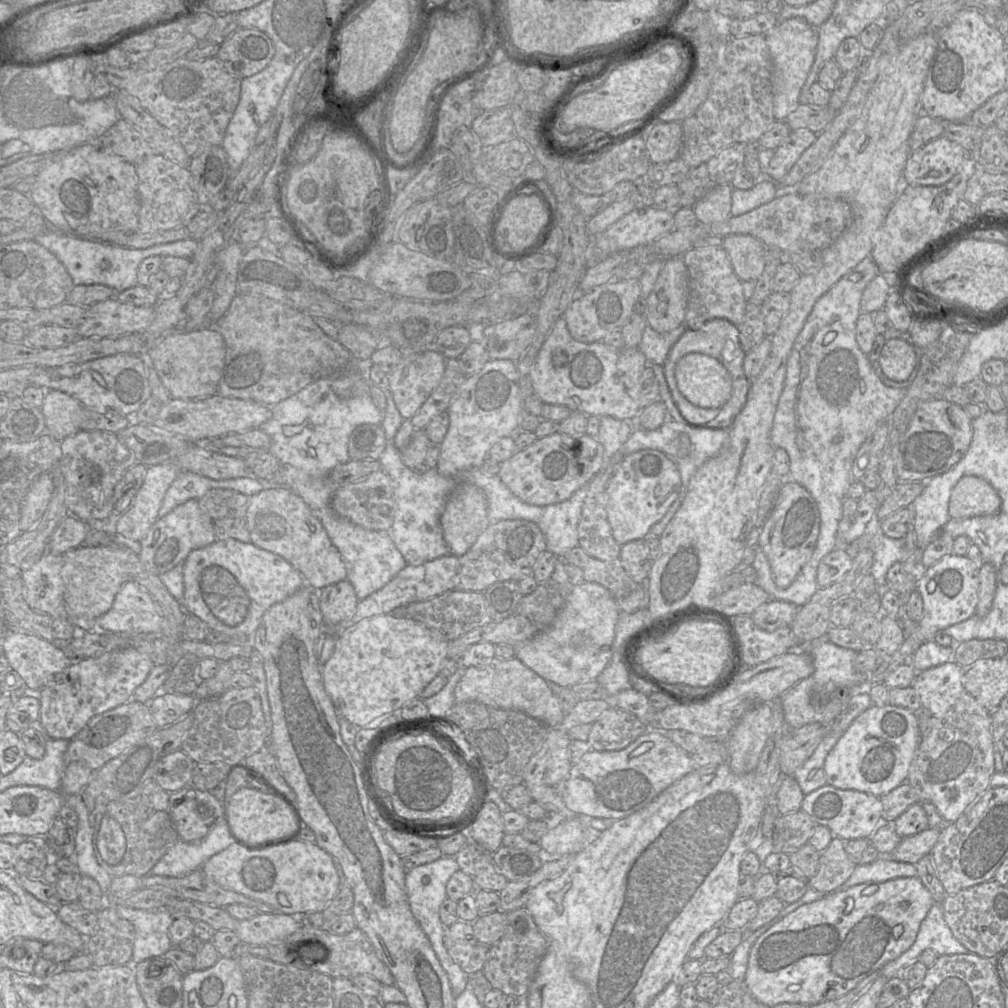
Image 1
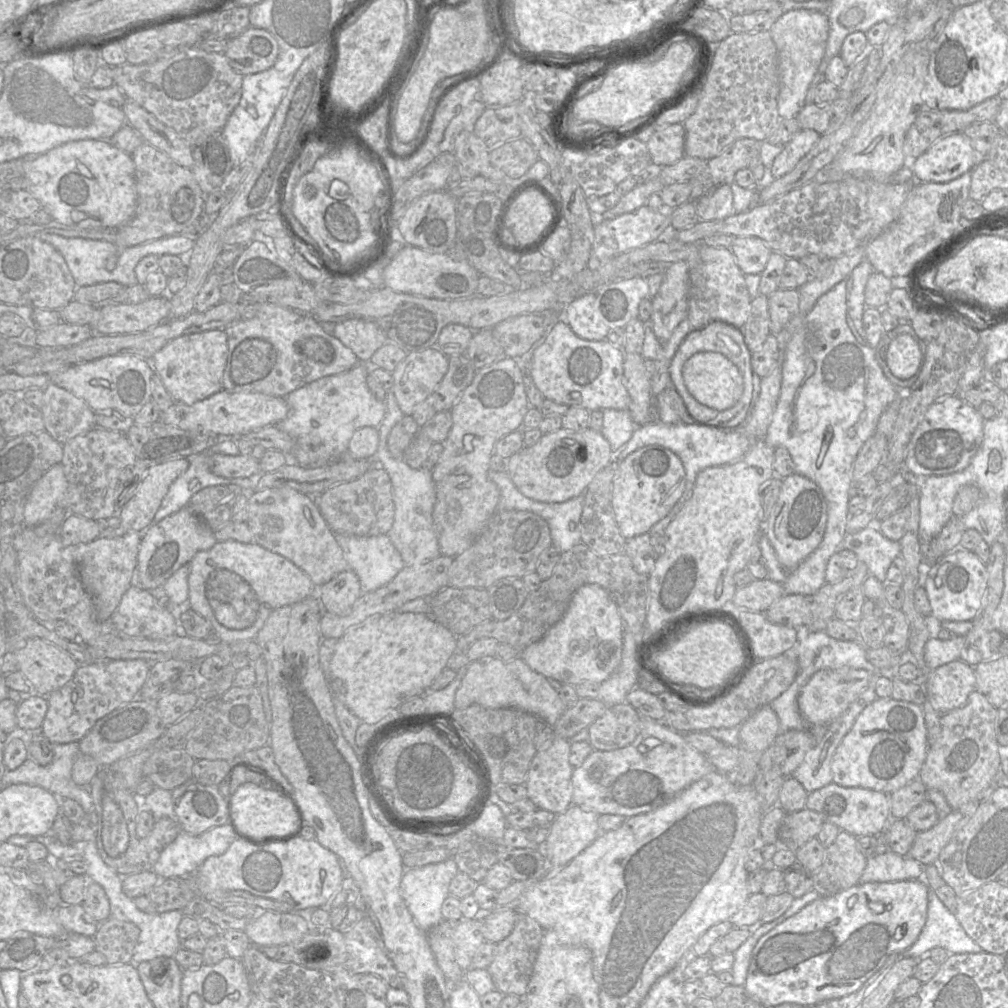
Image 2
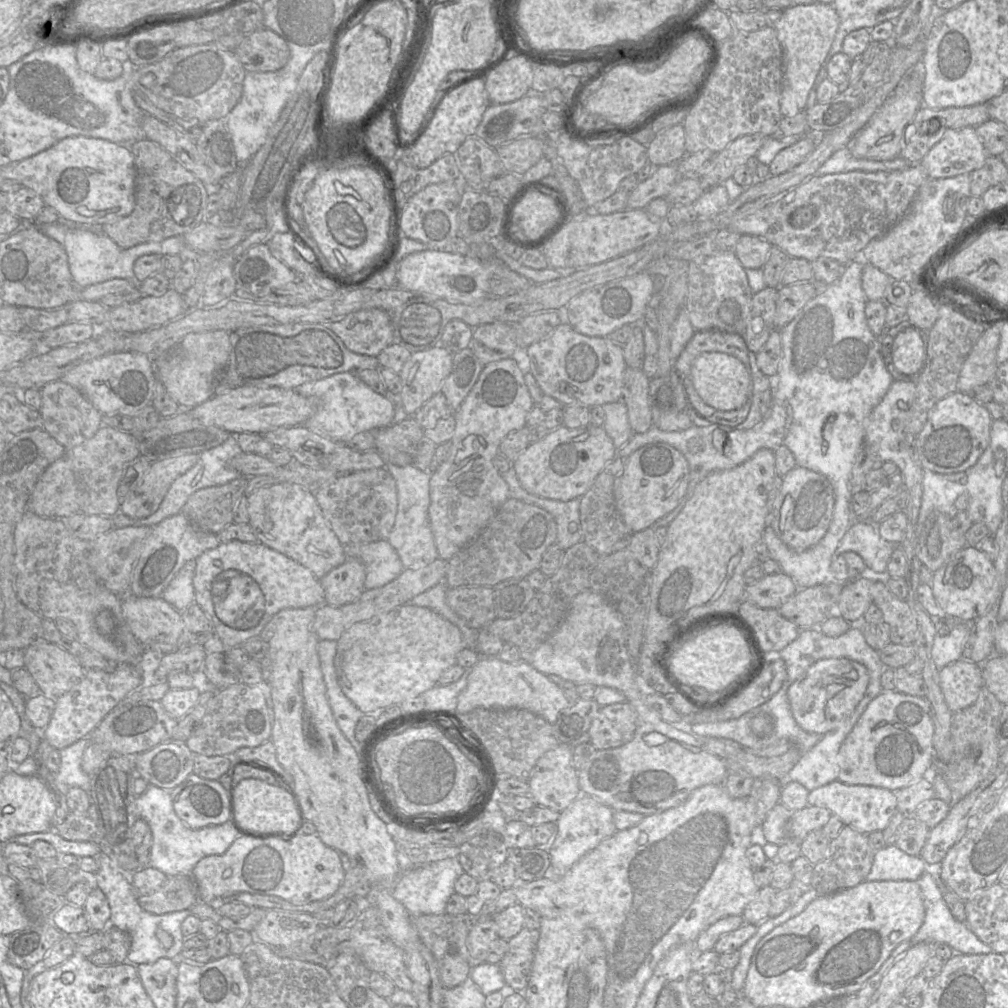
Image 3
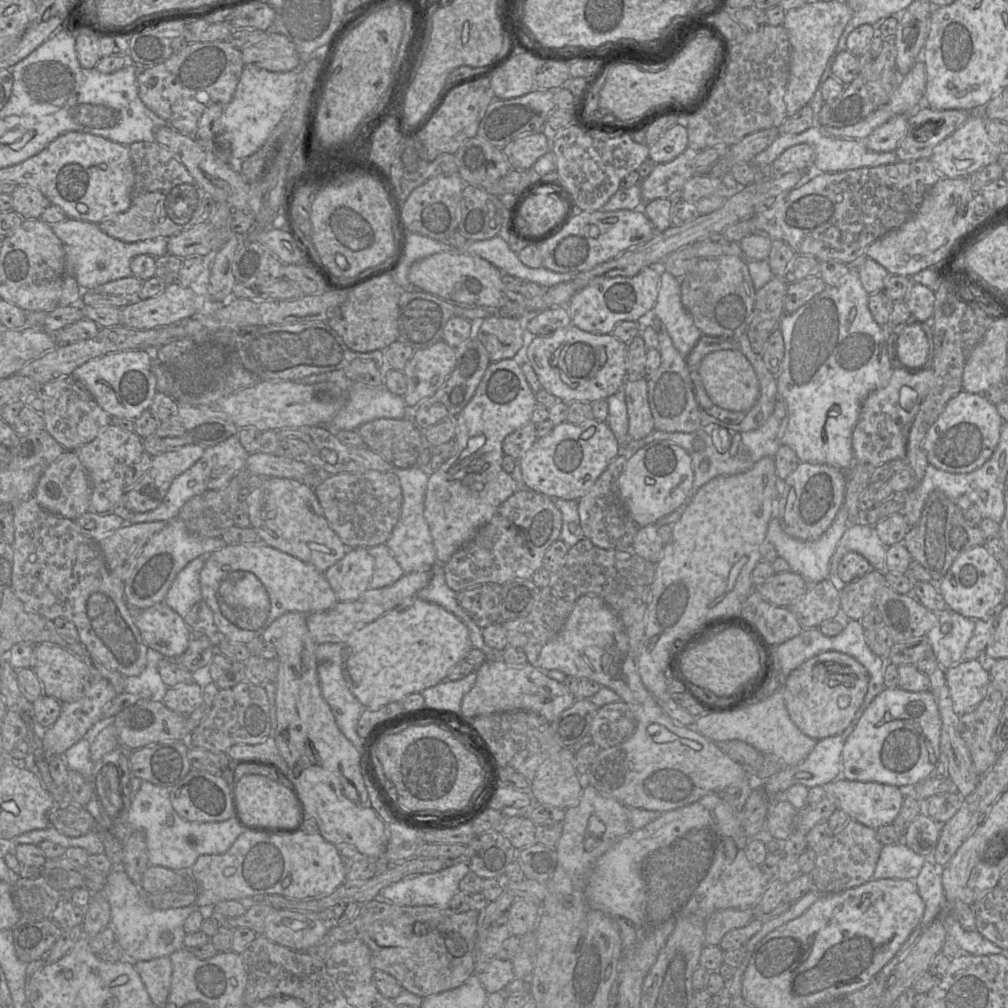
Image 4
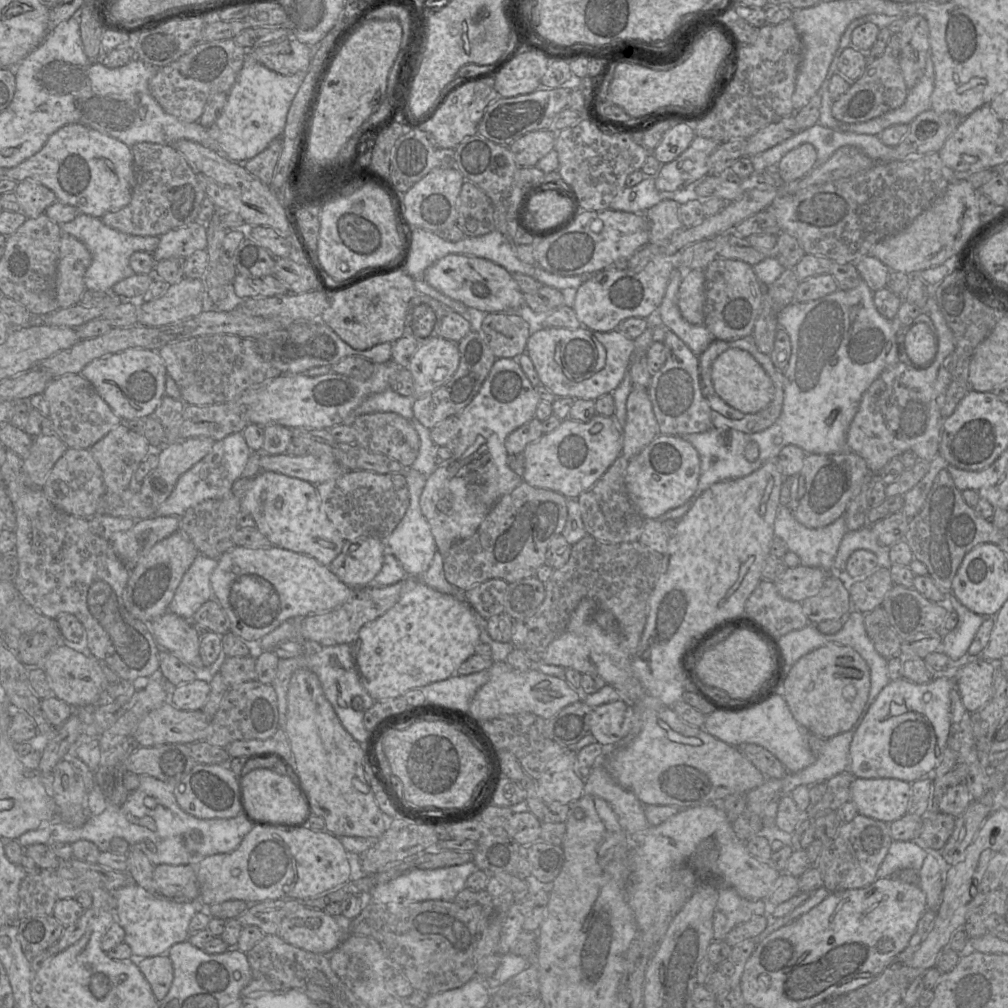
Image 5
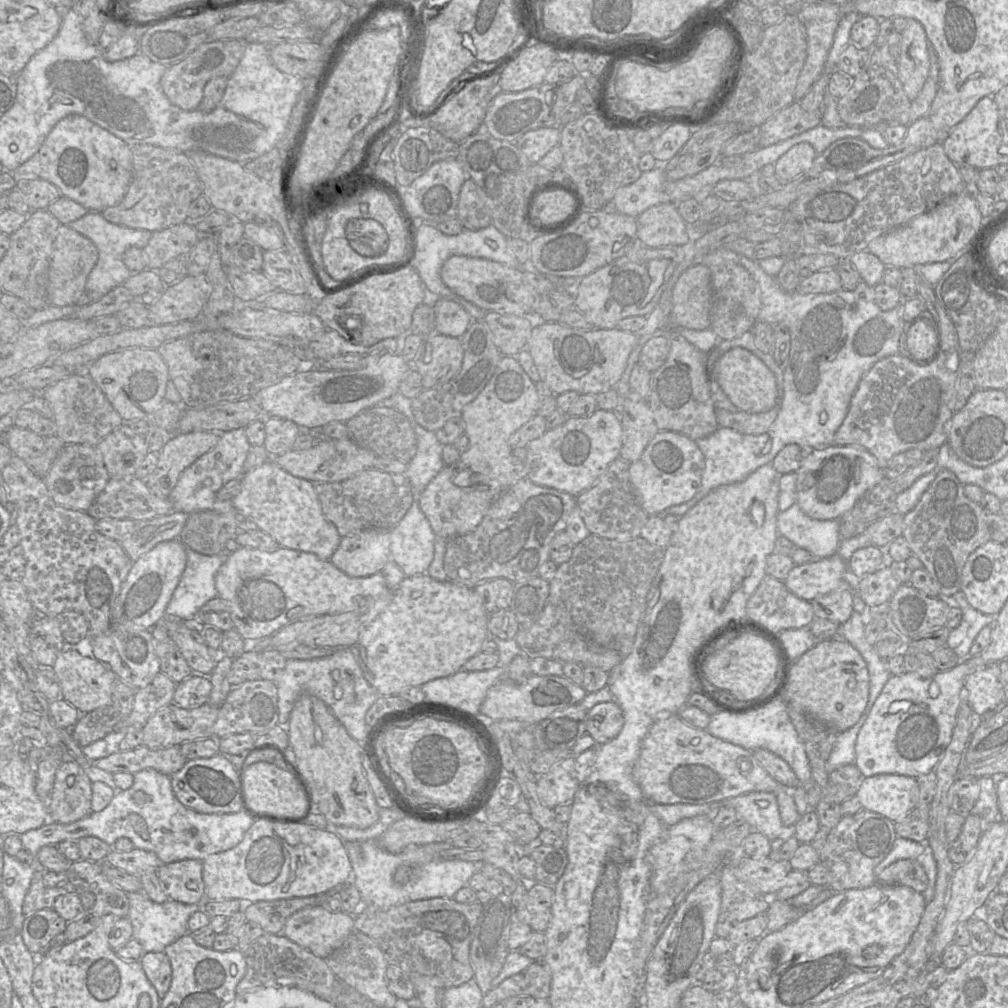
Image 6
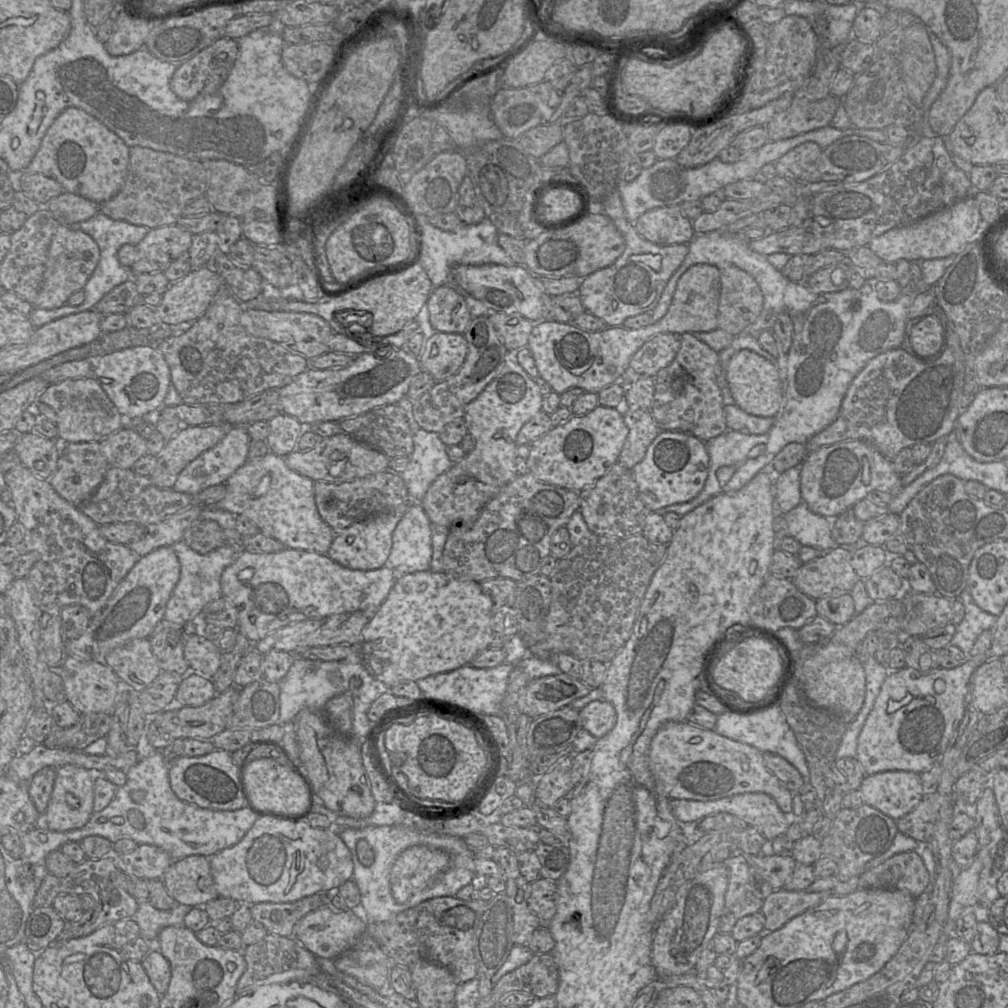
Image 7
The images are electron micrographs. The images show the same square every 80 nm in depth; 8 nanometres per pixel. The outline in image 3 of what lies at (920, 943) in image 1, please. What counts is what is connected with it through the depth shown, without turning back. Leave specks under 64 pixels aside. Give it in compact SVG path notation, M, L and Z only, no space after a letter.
M927 866L927 871L920 876L917 882L922 891L925 918L917 933L909 939L911 940L911 947L919 942L929 942L935 944L945 943L954 950L954 954L988 954L993 952L987 944L982 942L969 929L965 922L960 922L953 917L932 874L932 869Z

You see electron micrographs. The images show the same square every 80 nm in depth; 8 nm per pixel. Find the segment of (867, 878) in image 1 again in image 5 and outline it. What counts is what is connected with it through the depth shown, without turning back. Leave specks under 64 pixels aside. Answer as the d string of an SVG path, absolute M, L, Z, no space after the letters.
M893 840L876 877L877 879L892 877L895 872L903 869L913 869L919 872L927 853L926 849L914 841Z

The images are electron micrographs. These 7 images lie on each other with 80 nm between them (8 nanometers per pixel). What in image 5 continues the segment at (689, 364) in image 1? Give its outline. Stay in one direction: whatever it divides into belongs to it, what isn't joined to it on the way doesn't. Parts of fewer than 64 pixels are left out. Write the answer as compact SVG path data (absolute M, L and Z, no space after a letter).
M729 348L716 358L712 365L712 383L716 394L743 414L764 409L774 395L771 378L750 353L740 348Z

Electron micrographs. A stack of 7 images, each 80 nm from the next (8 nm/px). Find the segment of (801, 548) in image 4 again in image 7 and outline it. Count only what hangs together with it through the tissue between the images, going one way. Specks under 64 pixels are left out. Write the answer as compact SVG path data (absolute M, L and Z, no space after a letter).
M805 503L783 514L783 520L788 536L795 538L802 546L821 552L836 546L831 535L831 519L812 512Z

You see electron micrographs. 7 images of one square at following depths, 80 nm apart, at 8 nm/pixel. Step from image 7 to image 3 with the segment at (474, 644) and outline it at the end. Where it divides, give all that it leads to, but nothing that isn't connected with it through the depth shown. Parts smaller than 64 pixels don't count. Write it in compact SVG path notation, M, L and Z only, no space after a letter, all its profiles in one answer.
M406 603L347 629L337 641L334 666L343 693L363 714L375 713L438 685L442 673L456 664L457 655L464 647L463 635L456 625L429 608Z

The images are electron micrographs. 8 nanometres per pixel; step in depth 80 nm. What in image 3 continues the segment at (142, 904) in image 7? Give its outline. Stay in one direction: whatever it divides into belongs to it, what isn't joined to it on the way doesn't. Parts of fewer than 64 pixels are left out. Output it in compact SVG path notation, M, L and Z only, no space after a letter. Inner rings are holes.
M102 851L93 856L98 864L98 870L95 873L95 885L106 896L110 910L110 923L120 930L126 931L131 937L131 947L125 962L134 964L152 964L160 958L176 960L183 948L184 936L181 931L181 924L186 917L191 914L189 909L180 910L165 914L152 914L141 908L137 901L137 893L134 890L130 876L127 872L120 869L115 862ZM157 929L165 930L173 938L173 944L169 948L164 948L156 937Z

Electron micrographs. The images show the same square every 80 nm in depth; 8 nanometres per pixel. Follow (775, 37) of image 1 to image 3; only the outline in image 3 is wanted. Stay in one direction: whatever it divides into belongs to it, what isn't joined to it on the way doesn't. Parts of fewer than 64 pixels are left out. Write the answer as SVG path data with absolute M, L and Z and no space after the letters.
M832 4L790 6L774 24L783 54L783 78L780 111L790 117L806 110L809 92L831 48L840 24Z

